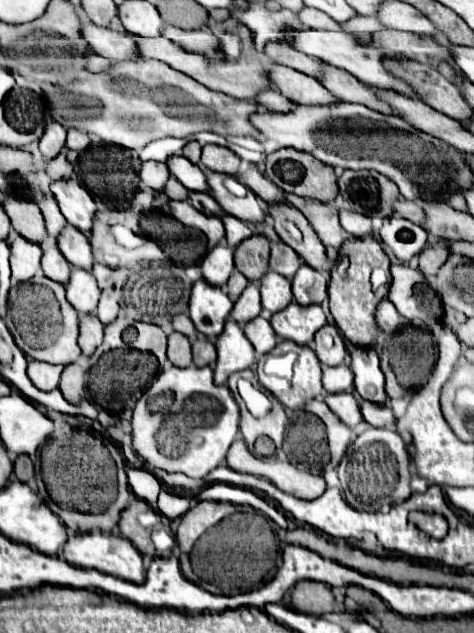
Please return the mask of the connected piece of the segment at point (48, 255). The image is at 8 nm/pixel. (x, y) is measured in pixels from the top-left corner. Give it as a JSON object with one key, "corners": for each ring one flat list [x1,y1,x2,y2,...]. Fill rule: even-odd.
{"corners":[[49,238,43,242,43,272,47,278,59,282,59,284,67,284,67,276,71,272,71,266,67,264,67,260,63,258,63,254,57,248,57,240]]}

